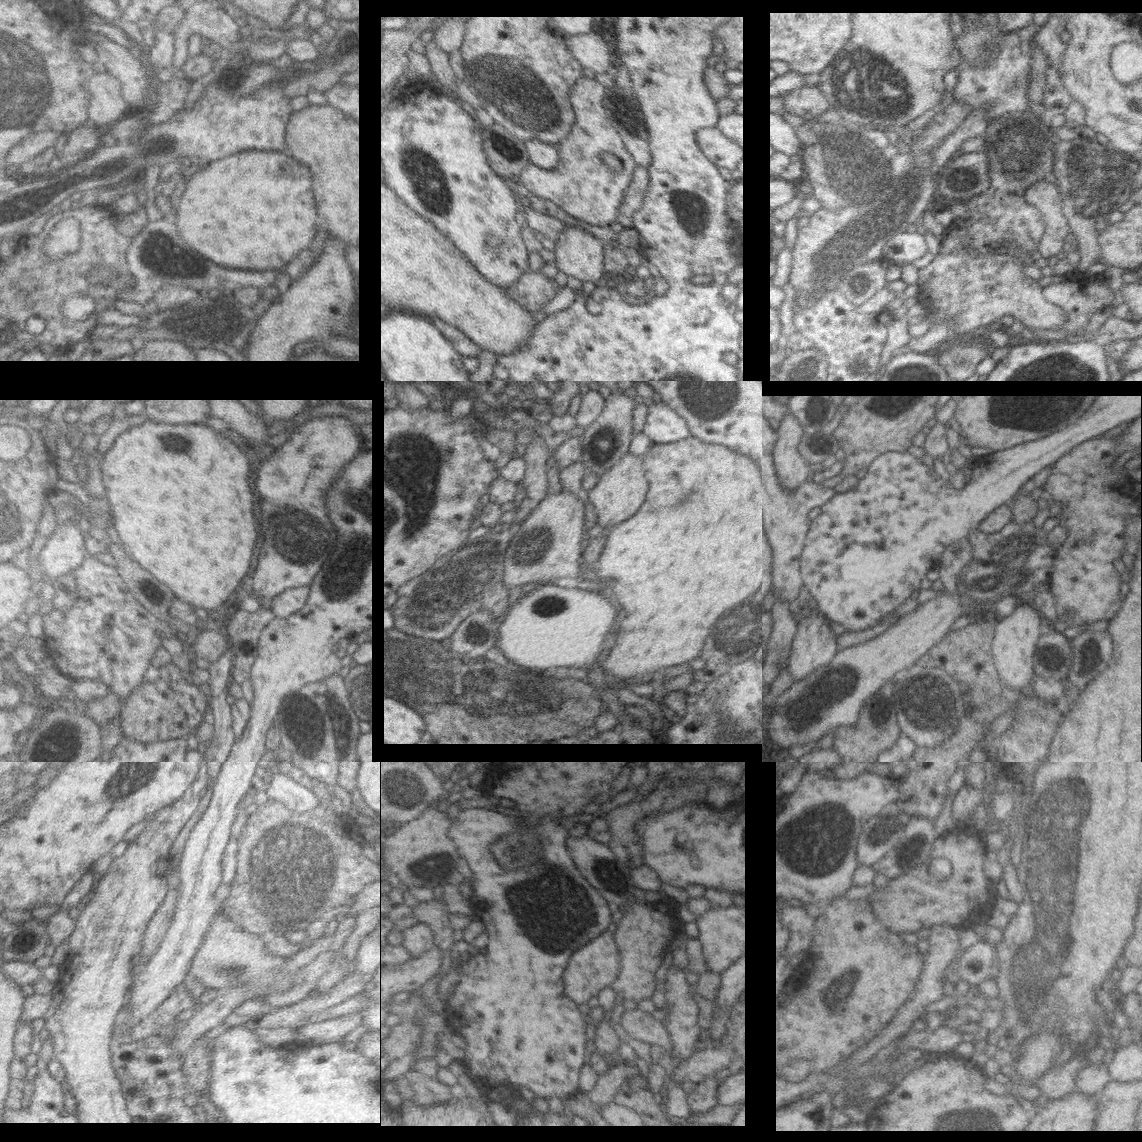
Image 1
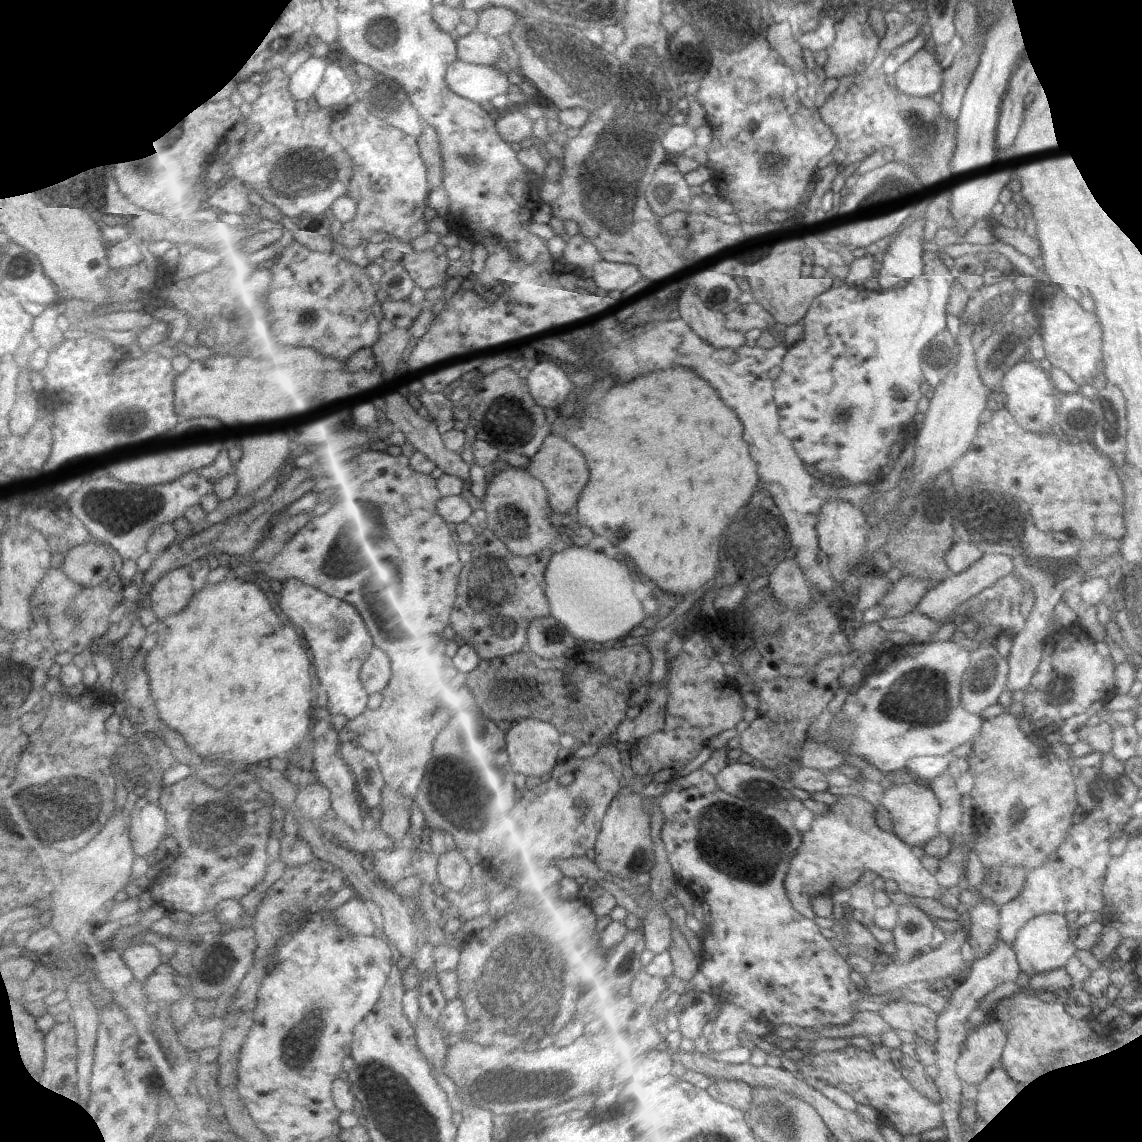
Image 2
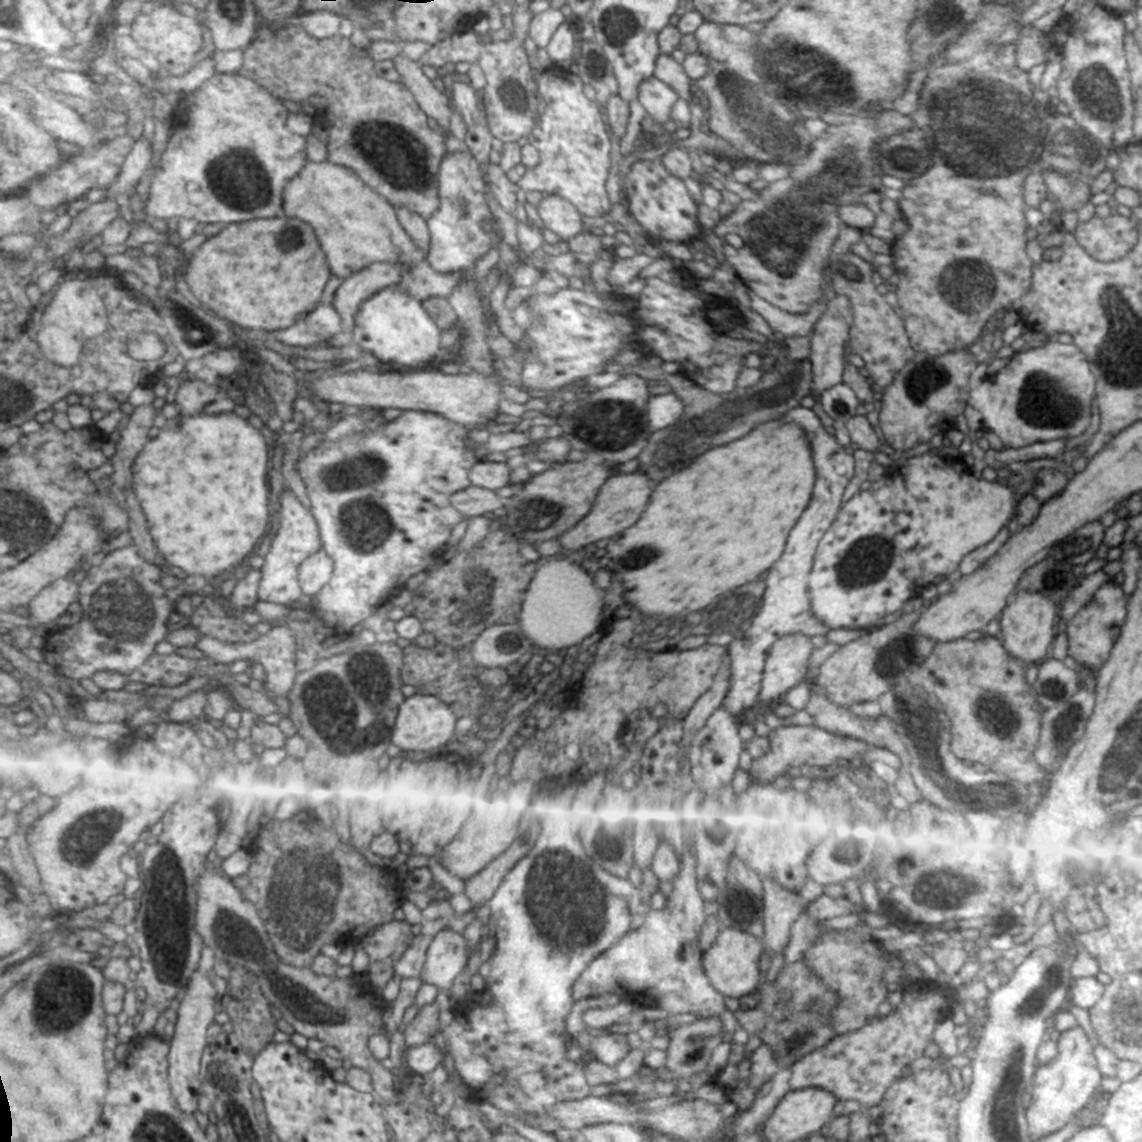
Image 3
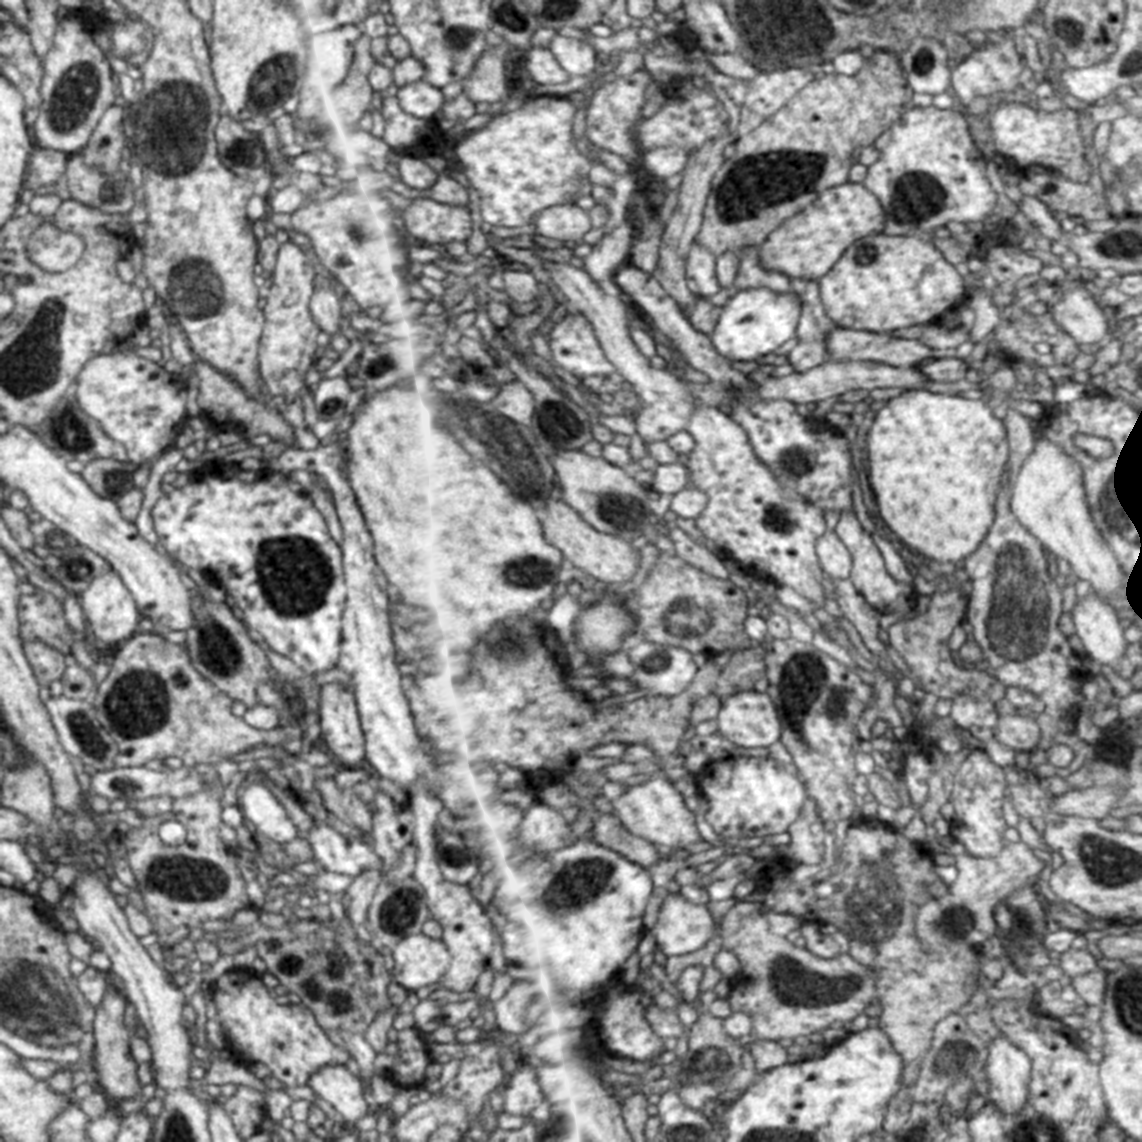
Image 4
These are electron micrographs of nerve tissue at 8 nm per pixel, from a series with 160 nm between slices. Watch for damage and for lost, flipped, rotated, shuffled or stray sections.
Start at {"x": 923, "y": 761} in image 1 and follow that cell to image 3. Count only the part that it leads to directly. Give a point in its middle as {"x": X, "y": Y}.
{"x": 790, "y": 746}

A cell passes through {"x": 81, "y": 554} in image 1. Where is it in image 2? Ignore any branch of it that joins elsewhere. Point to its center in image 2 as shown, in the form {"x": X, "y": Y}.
{"x": 151, "y": 830}

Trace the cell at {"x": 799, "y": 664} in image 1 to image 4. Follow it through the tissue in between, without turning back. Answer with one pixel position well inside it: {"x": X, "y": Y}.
{"x": 341, "y": 728}

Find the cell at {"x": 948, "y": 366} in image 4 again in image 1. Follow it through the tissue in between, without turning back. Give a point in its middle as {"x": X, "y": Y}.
{"x": 173, "y": 405}

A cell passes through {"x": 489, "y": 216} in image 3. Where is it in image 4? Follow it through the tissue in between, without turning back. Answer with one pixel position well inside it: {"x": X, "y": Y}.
{"x": 698, "y": 268}

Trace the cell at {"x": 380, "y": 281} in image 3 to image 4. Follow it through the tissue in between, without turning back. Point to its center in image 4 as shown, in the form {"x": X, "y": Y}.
{"x": 748, "y": 275}

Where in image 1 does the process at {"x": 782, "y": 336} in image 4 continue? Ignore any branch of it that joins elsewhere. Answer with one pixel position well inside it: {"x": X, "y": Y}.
{"x": 418, "y": 359}

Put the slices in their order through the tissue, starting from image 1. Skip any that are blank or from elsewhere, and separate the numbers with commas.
1, 2, 3, 4

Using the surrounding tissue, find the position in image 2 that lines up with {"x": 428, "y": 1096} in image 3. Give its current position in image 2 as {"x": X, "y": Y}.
{"x": 727, "y": 1032}

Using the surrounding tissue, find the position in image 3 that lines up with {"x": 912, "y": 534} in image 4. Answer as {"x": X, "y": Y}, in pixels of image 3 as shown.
{"x": 235, "y": 542}

